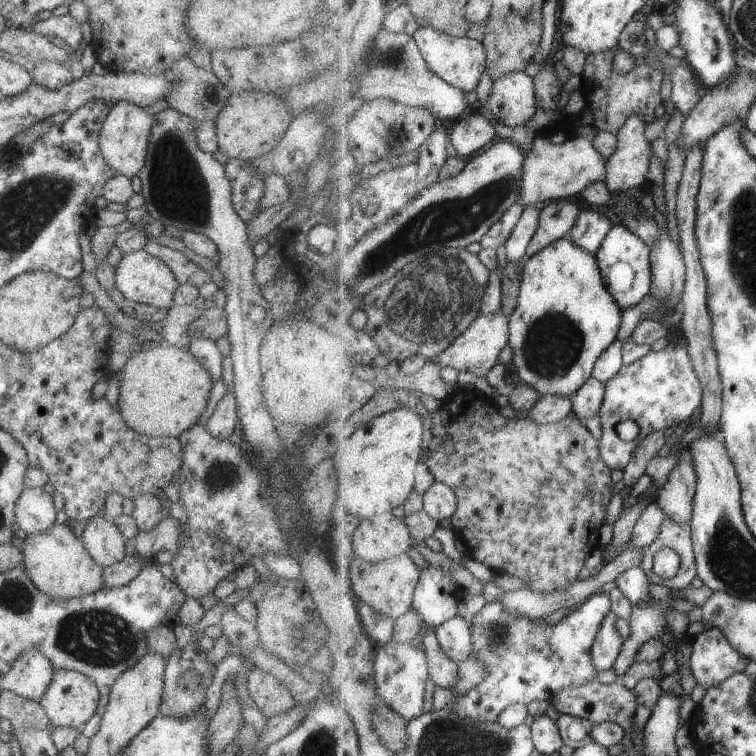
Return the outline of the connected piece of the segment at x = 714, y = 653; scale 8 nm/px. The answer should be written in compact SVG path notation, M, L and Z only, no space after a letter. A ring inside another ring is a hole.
M711 627L693 637L690 670L698 684L706 690L713 688L713 686L719 686L721 682L725 682L734 674L742 673L749 662L751 660L745 658L737 648L733 648L729 638L719 628Z

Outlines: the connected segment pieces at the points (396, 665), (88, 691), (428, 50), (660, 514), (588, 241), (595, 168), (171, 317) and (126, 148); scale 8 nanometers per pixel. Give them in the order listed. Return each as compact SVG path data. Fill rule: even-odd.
M393 640L389 644L378 646L374 669L377 692L387 702L387 706L397 710L408 721L423 716L427 682L432 676L429 672L429 657L422 644L399 644Z
M54 669L51 682L40 698L42 709L45 710L50 728L69 726L78 728L96 712L99 692L93 681L77 671Z
M419 27L414 34L415 40L421 49L423 58L427 61L429 70L441 76L445 82L461 88L465 92L475 90L481 80L481 74L486 72L488 51L483 42L467 37L456 37L446 32L439 32L435 28Z
M654 499L641 514L633 531L633 540L625 548L645 548L653 544L661 532L661 524L668 514Z
M585 210L581 211L580 218L566 237L570 243L596 255L612 228L613 222L609 215L603 214L603 210Z
M538 134L533 140L533 146L525 153L525 172L521 178L521 196L517 203L526 207L549 200L573 198L581 194L589 184L605 181L607 166L608 158L595 148L591 140L583 136L572 136L568 141L556 145L546 134Z
M173 304L171 308L167 309L167 314L161 322L161 332L163 342L169 345L175 345L177 348L187 350L190 342L187 336L188 324L199 317L200 309L193 306L193 304Z
M125 100L110 104L109 107L99 133L99 150L105 164L111 166L112 170L117 170L117 175L131 178L138 174L145 162L147 144L153 128L153 116L148 108Z

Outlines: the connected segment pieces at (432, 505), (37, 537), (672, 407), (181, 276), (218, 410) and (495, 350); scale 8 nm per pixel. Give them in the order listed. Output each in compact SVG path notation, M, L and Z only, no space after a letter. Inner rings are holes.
M443 481L435 482L424 492L424 507L435 520L445 520L452 518L458 507L458 496L447 483Z
M54 523L39 534L27 534L21 543L21 566L38 590L49 594L51 598L81 598L102 588L103 568L93 562L81 538L75 537L69 526Z
M686 337L679 342L669 342L660 351L651 351L647 356L633 362L633 364L623 365L621 370L609 381L606 382L606 395L601 409L602 436L600 438L600 455L609 468L624 471L632 460L640 440L647 438L653 432L675 428L687 423L689 416L702 406L704 397L704 382L701 382L700 375L697 374L696 366L693 366L693 357L689 352L689 341ZM623 420L633 420L639 426L639 436L637 440L631 442L621 442L617 434L617 424Z
M147 241L143 248L147 254L162 260L173 273L178 284L190 284L199 288L205 282L209 282L211 275L193 262L189 261L180 251L159 245L154 241Z
M232 392L225 393L215 404L211 416L205 422L207 432L221 440L227 437L235 430L237 426L237 403Z
M495 312L481 314L477 320L443 354L439 354L434 362L441 367L451 366L461 372L471 372L475 376L487 378L499 362L499 354L510 345L510 318Z

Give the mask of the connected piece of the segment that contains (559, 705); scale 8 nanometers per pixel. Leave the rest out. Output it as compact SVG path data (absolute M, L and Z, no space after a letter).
M619 679L610 684L595 680L595 682L583 684L583 686L567 686L549 702L558 715L573 715L597 724L614 722L625 728L625 730L630 728L630 732L631 726L633 726L633 716L635 710L637 710L637 705L639 705L633 690L624 686Z

